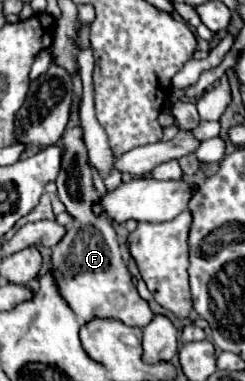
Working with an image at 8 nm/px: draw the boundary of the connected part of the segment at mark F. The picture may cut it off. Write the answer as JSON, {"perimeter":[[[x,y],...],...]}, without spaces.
{"perimeter":[[[73,98],[71,118],[63,132],[63,160],[57,176],[57,192],[59,200],[65,204],[65,212],[73,216],[73,222],[67,226],[65,236],[53,248],[51,266],[55,270],[55,280],[59,290],[71,310],[77,314],[79,322],[85,324],[91,318],[117,318],[127,326],[147,326],[151,322],[149,304],[137,294],[137,288],[131,282],[129,270],[121,258],[119,242],[115,228],[105,212],[95,214],[91,204],[99,200],[99,194],[93,186],[93,174],[89,164],[87,146],[83,142],[83,126],[79,120],[79,98]]]}

